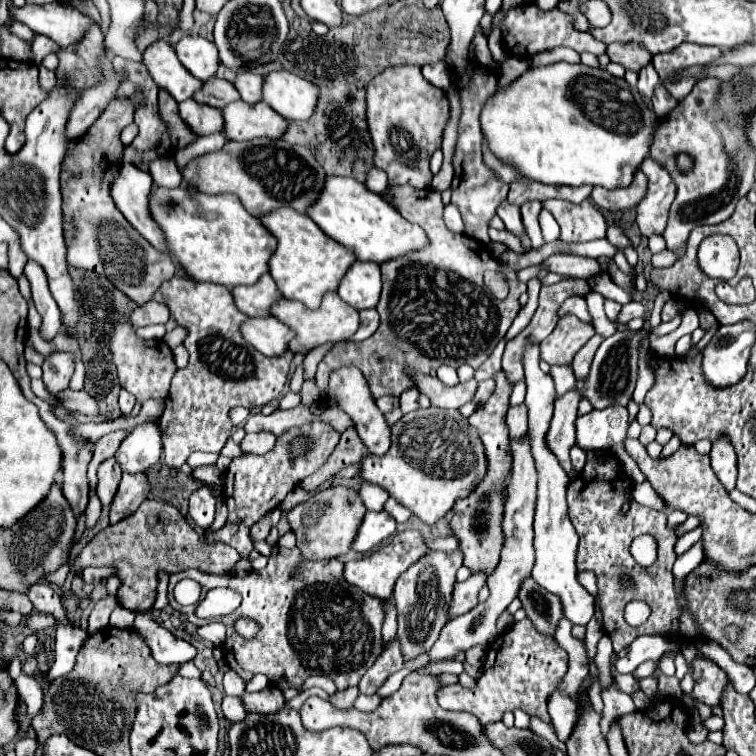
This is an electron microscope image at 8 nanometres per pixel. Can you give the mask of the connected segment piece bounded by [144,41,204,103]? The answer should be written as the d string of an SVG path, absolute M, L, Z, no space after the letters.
M158 41L144 51L144 65L148 67L152 79L158 87L166 89L178 103L190 99L198 89L202 89L202 81L192 77L188 69L178 61L174 47L168 41Z

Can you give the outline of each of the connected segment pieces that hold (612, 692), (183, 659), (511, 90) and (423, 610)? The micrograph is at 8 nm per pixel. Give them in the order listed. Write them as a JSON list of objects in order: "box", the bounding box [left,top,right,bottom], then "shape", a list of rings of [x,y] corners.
[{"box":[600,687,636,737],"shape":[[[616,687],[612,689],[604,689],[602,693],[602,701],[604,701],[604,709],[602,709],[600,728],[601,733],[605,737],[610,729],[612,719],[618,715],[626,715],[636,711],[630,695],[626,695],[624,691],[618,691]]]},{"box":[134,611,196,665],"shape":[[[150,611],[148,613],[136,613],[136,623],[134,627],[144,633],[152,655],[158,663],[164,665],[182,665],[188,663],[196,657],[196,647],[190,645],[188,641],[176,639],[174,635],[170,635],[170,631],[162,629],[152,617]]]},{"box":[480,63,656,189],"shape":[[[552,63],[552,65],[546,65],[546,67],[528,69],[528,71],[526,71],[522,77],[518,77],[514,83],[510,83],[510,85],[504,87],[504,89],[498,89],[498,91],[486,101],[486,105],[484,105],[484,109],[482,109],[480,123],[482,123],[484,135],[488,137],[490,149],[492,149],[500,159],[504,159],[504,161],[516,165],[516,169],[518,169],[526,179],[532,179],[532,181],[538,181],[538,183],[546,183],[546,185],[572,185],[572,187],[592,185],[592,187],[618,189],[618,187],[630,187],[636,169],[640,167],[640,163],[642,163],[644,157],[648,155],[650,145],[652,145],[652,133],[654,133],[654,127],[656,127],[656,115],[654,115],[652,107],[644,101],[644,97],[638,93],[638,89],[630,87],[630,85],[626,83],[626,79],[618,79],[618,77],[610,75],[608,71],[592,69],[592,67],[586,67],[586,65],[582,65],[582,63],[578,63],[578,65],[572,65],[572,63]]]},{"box":[394,551,462,661],"shape":[[[430,551],[402,573],[394,585],[394,605],[398,611],[398,641],[404,661],[410,661],[422,653],[428,653],[436,643],[442,627],[448,623],[448,609],[452,603],[452,587],[456,583],[456,571],[462,567],[462,551],[444,553]]]}]

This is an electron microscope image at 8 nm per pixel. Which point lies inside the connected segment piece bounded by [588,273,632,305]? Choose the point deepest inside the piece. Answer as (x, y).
(602, 283)

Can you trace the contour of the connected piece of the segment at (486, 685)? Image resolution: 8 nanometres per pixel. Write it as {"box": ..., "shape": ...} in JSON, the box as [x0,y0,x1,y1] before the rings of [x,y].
{"box":[438,617,568,725],"shape":[[[528,617],[516,621],[506,633],[498,635],[496,641],[488,645],[482,669],[484,671],[476,679],[476,685],[472,689],[466,689],[460,683],[440,689],[438,703],[444,709],[468,711],[476,715],[482,725],[496,723],[506,711],[514,709],[522,709],[530,717],[538,717],[544,723],[552,725],[546,703],[568,671],[568,653],[558,647],[558,643],[550,635],[538,633]]]}

